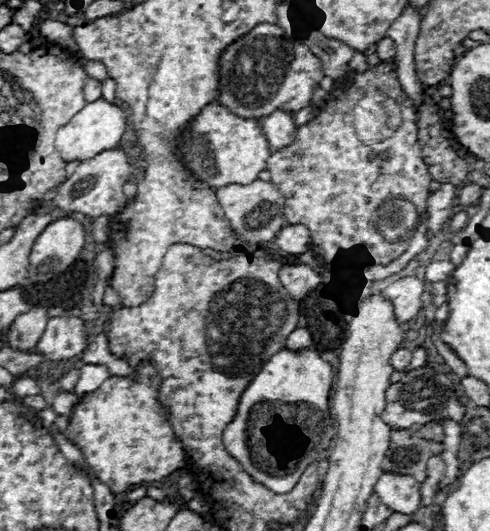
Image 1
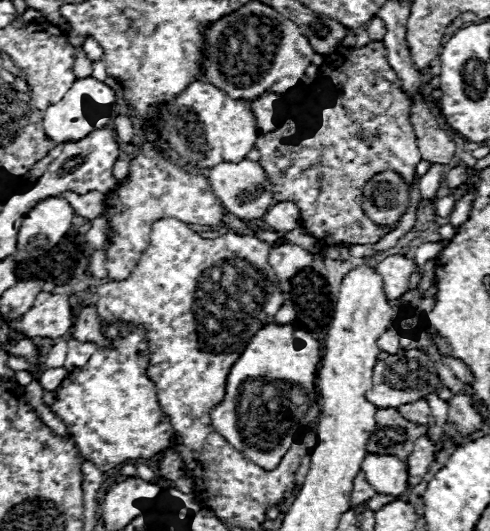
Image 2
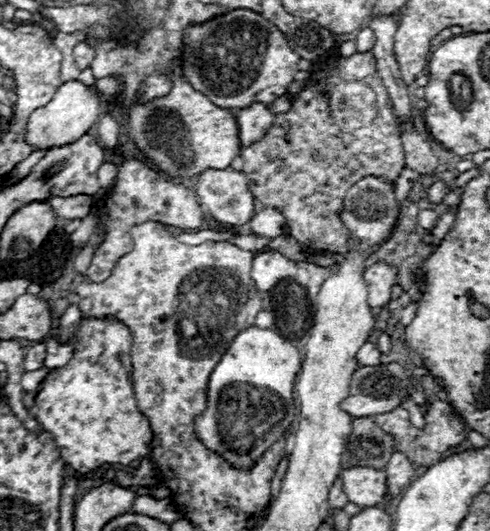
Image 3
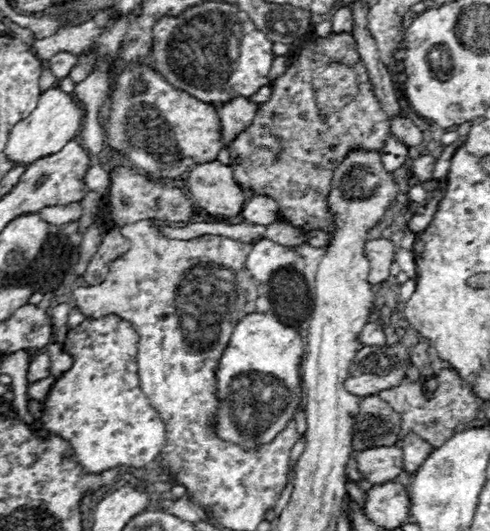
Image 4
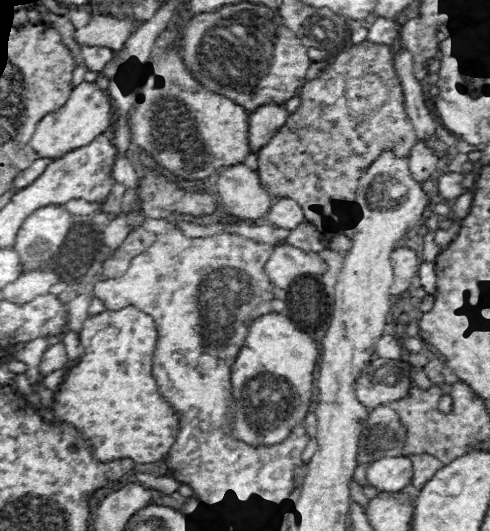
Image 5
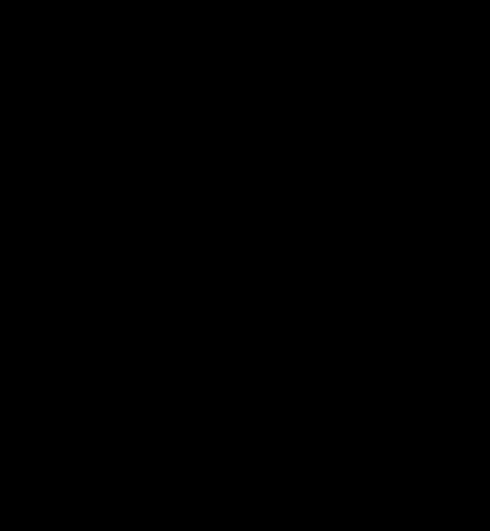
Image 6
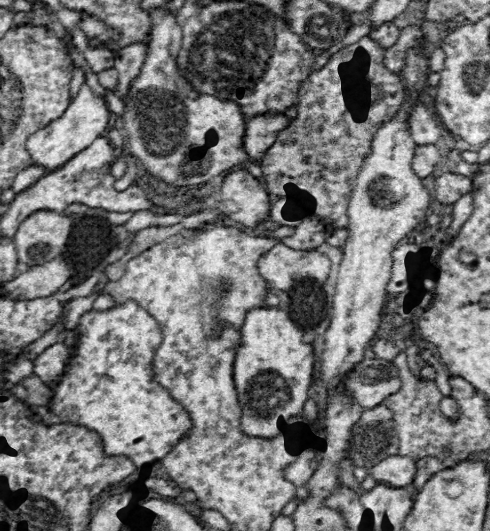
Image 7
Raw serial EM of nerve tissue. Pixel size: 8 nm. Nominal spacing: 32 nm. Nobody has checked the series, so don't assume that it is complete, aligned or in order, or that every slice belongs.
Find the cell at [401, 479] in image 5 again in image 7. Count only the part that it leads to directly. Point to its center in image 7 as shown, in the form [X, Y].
[400, 472]

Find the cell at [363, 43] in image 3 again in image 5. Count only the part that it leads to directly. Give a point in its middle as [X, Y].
[384, 31]

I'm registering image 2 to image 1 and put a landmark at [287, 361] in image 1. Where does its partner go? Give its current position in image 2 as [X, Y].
[275, 339]

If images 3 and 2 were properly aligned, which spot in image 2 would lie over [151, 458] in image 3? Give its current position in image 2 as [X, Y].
[174, 454]

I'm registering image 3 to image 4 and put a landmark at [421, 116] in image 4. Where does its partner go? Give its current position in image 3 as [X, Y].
[436, 143]

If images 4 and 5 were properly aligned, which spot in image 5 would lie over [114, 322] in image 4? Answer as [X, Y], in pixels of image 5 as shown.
[132, 317]

